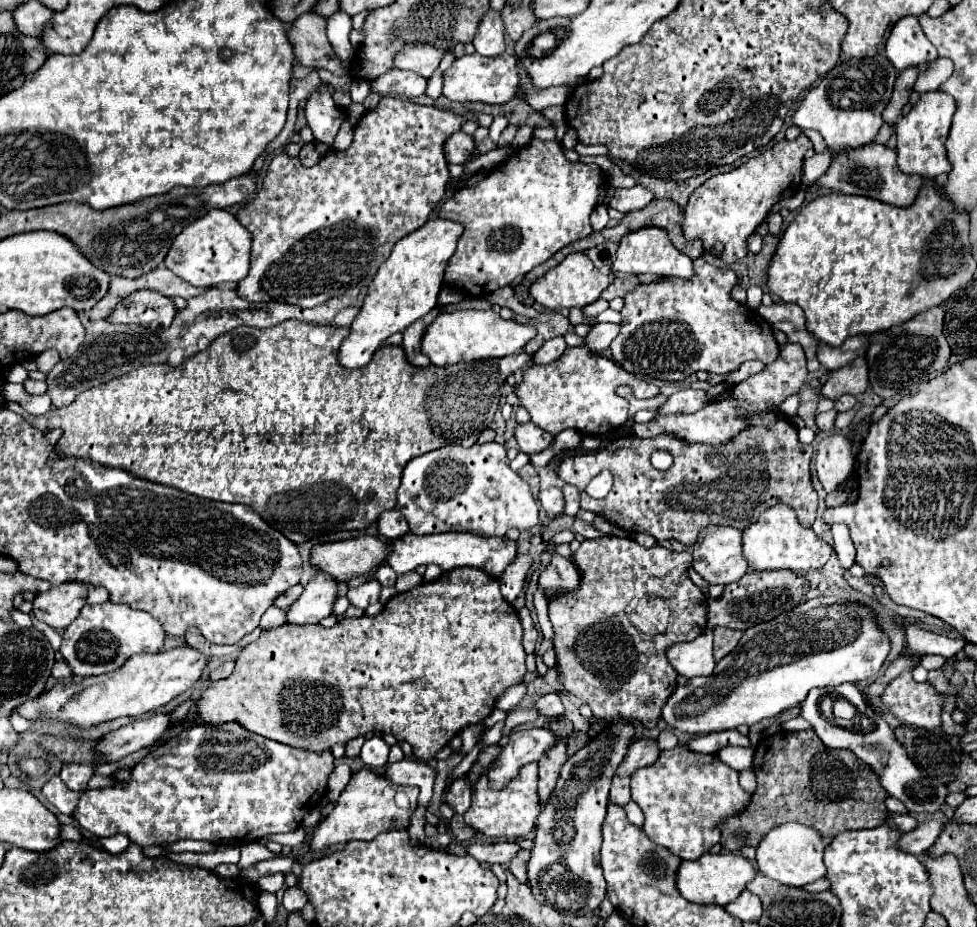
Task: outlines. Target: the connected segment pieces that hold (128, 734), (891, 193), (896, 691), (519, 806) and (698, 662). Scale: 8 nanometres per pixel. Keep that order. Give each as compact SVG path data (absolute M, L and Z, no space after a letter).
M150 714L146 718L134 720L118 730L104 734L94 752L98 752L98 756L108 754L108 764L120 762L124 756L154 744L170 728L170 724L172 720L168 714Z
M868 144L858 150L836 154L830 170L818 180L818 184L824 188L842 192L842 194L868 196L868 198L876 198L880 202L886 202L886 204L892 204L898 208L906 208L916 200L916 196L922 188L922 178L904 174L896 164L896 152L890 150L888 146Z
M904 670L894 678L882 694L882 704L906 726L924 728L930 732L942 730L942 694L926 682L916 682L912 670Z
M530 762L520 768L518 776L508 782L504 790L492 790L486 776L480 776L472 788L472 802L470 808L464 812L464 822L474 828L476 832L492 838L526 838L536 828L536 818L540 814L538 802L538 762Z
M706 628L698 638L690 642L672 644L666 650L666 658L684 678L710 676L716 666L712 656L712 628Z

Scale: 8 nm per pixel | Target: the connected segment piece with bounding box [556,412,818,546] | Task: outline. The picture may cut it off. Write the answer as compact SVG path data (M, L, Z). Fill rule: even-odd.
M782 412L766 414L766 418L754 418L750 426L734 438L734 442L722 444L722 446L682 446L682 442L674 442L670 434L662 434L662 438L638 438L634 434L626 434L610 442L606 448L596 452L578 452L572 456L566 456L558 466L558 478L562 478L566 484L572 484L580 490L582 508L602 514L608 520L614 520L614 526L620 526L622 530L634 534L634 532L648 532L658 542L660 540L678 540L682 544L692 546L700 534L702 528L710 524L720 526L732 526L738 530L748 528L756 518L770 506L784 502L794 508L798 522L804 528L810 528L816 518L818 508L818 494L812 488L810 480L810 458L814 450L810 446L804 446L798 440L796 426L782 416ZM656 450L668 450L672 452L674 464L670 470L662 472L656 470L650 462L652 452ZM602 470L610 470L614 476L614 486L608 492L606 498L594 500L590 498L584 488L586 484L600 474Z

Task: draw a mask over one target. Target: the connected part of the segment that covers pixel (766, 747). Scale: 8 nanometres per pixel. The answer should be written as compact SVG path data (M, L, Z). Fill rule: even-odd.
M780 730L774 736L766 736L756 746L754 756L754 772L758 772L758 788L752 794L750 804L746 810L734 818L728 818L722 824L722 846L728 852L736 852L742 848L742 844L756 846L758 838L766 834L766 830L774 828L778 822L800 822L810 828L822 828L824 838L834 838L840 832L846 830L860 830L860 828L874 828L888 818L888 810L884 800L888 798L888 792L880 786L878 774L866 766L862 760L858 760L850 750L838 750L828 748L822 744L822 740L812 730ZM742 830L746 834L746 840L738 840L736 832Z

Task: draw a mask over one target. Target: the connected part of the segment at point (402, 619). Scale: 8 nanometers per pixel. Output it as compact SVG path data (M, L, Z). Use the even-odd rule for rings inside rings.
M458 568L444 572L436 582L424 582L408 592L396 594L386 608L378 616L360 616L360 618L342 618L336 626L324 628L320 624L312 626L298 626L298 624L284 624L280 628L264 630L258 642L248 644L238 660L234 672L218 682L212 682L210 688L204 690L200 700L196 702L196 712L202 722L206 724L222 724L228 720L236 720L240 726L244 726L248 732L260 734L264 738L276 740L280 744L288 744L294 748L310 750L310 752L326 752L334 744L346 744L352 738L358 738L368 732L386 732L392 734L396 740L406 740L414 748L414 756L422 762L428 762L434 758L434 754L446 746L456 734L462 732L462 728L470 724L480 724L486 720L486 716L494 710L496 698L504 694L506 688L522 682L526 674L526 652L522 648L522 624L518 620L518 612L512 604L508 604L500 594L498 578L490 578L486 572L478 568Z

